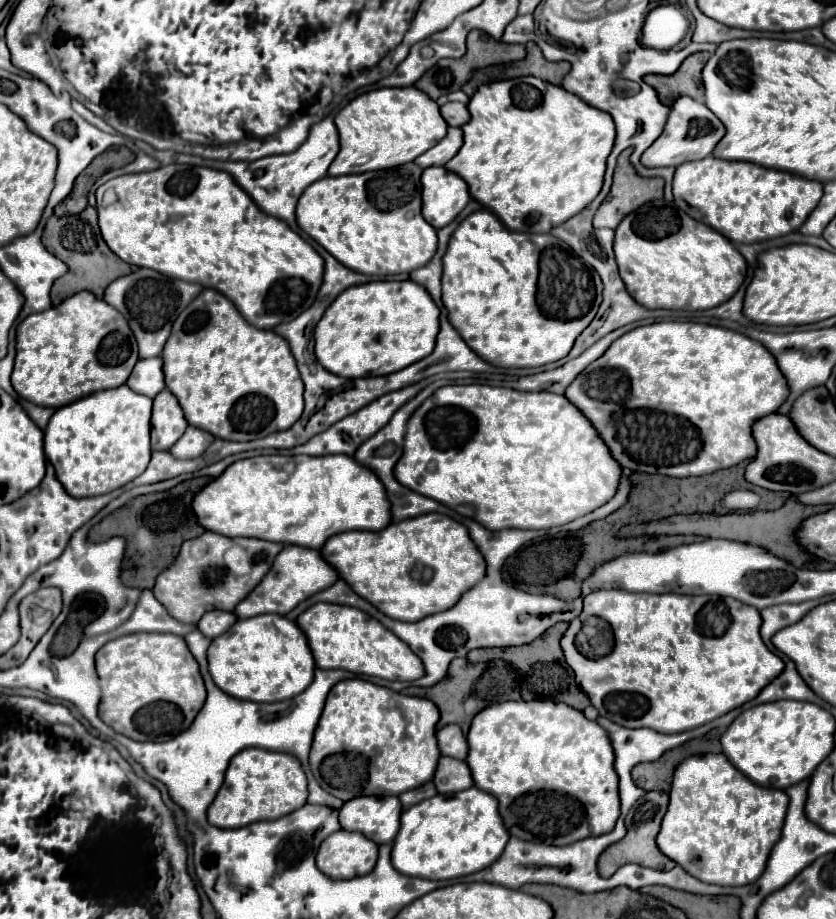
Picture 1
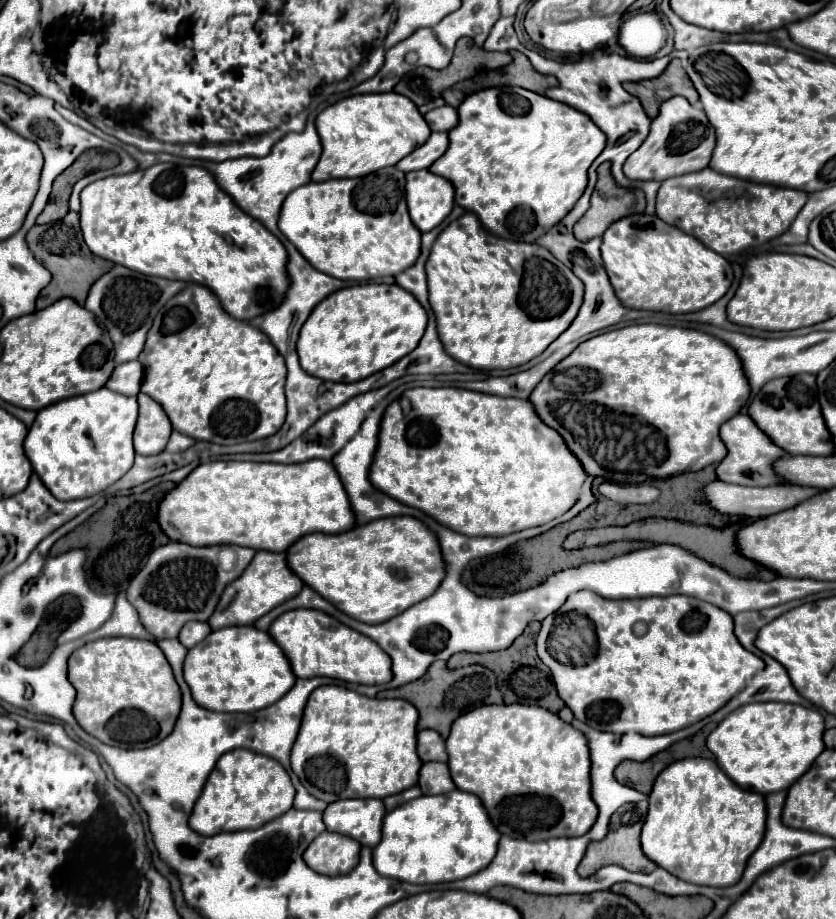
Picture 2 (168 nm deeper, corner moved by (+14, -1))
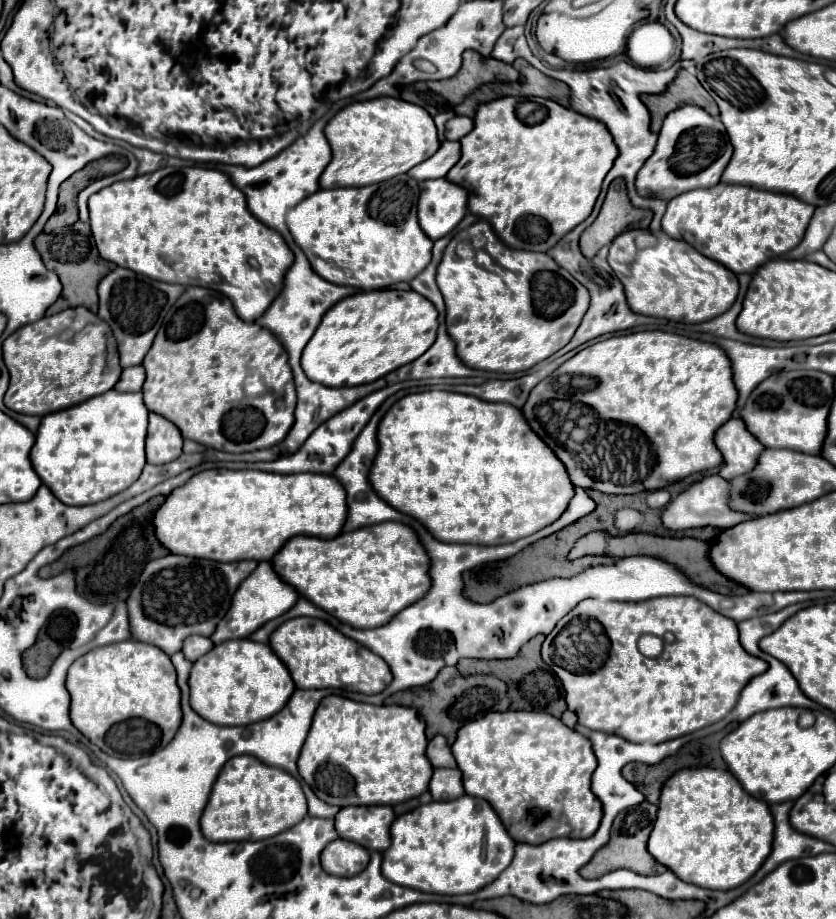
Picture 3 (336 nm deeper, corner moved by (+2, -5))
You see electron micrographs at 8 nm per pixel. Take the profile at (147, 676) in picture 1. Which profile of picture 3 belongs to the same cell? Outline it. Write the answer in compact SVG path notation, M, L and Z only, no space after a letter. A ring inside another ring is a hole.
M118 603L118 611L112 615L108 625L102 631L98 631L98 635L90 643L80 647L80 651L82 657L70 665L66 677L72 725L86 739L90 739L90 743L94 743L100 751L104 751L110 757L140 757L164 749L164 745L172 741L176 729L180 727L180 689L176 685L176 671L170 657L164 651L132 639L128 611L124 603Z

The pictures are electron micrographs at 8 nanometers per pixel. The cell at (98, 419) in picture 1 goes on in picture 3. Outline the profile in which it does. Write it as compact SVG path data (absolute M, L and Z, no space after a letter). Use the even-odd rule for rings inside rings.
M110 389L108 393L96 395L80 405L46 415L36 433L30 461L42 483L48 485L60 501L66 505L92 505L128 489L140 477L142 467L146 465L146 427L148 409L142 403L142 393L120 393Z

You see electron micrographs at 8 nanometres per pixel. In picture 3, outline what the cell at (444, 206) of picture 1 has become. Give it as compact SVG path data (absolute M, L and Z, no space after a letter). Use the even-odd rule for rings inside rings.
M430 179L420 183L418 223L432 239L448 235L466 215L466 191L446 179Z

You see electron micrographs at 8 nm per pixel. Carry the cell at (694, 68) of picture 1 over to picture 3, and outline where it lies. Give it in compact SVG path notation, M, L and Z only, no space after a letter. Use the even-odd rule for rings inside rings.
M680 69L678 77L668 85L668 89L660 95L640 95L640 101L648 107L650 115L652 115L652 123L650 123L650 131L658 133L662 127L664 117L682 107L682 105L698 105L704 111L708 111L712 117L718 117L718 105L714 103L714 99L710 97L710 93L700 85L700 81L690 75L686 69Z

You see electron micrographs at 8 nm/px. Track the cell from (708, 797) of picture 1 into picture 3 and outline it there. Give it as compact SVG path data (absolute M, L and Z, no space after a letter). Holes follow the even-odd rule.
M682 769L674 773L662 787L662 797L658 803L658 819L648 839L648 851L656 861L668 867L676 877L698 887L728 891L746 883L764 863L770 853L774 835L774 819L770 815L768 803L756 801L752 795L744 793L742 785L726 769Z

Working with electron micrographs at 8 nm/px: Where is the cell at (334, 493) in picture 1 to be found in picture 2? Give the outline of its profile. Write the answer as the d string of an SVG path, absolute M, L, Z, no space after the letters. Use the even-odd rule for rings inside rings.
M312 459L312 461L304 461L304 463L296 463L296 465L282 465L282 463L252 463L252 461L212 461L212 463L204 463L200 467L196 467L176 489L172 489L164 501L160 503L158 509L158 523L164 529L164 533L168 533L168 537L172 541L184 541L188 545L196 545L196 547L204 547L204 545L240 545L240 547L252 547L252 549L268 549L268 551L288 551L290 545L294 545L300 537L308 535L308 533L342 533L348 531L352 527L356 527L356 515L352 511L350 499L342 487L342 481L334 469L334 465L330 461L324 459Z

